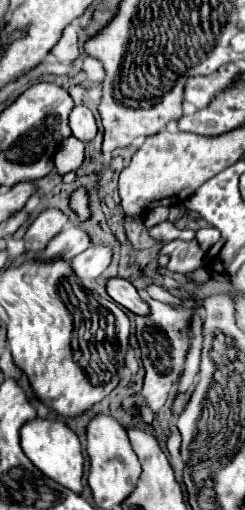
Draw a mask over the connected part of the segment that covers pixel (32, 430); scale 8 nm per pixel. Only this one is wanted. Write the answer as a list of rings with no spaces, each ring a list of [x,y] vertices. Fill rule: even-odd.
[[[32,419],[26,421],[20,429],[20,445],[24,455],[52,481],[64,485],[66,489],[80,493],[82,491],[82,471],[84,471],[84,457],[80,451],[80,441],[76,433],[64,421],[50,421],[50,419]]]

